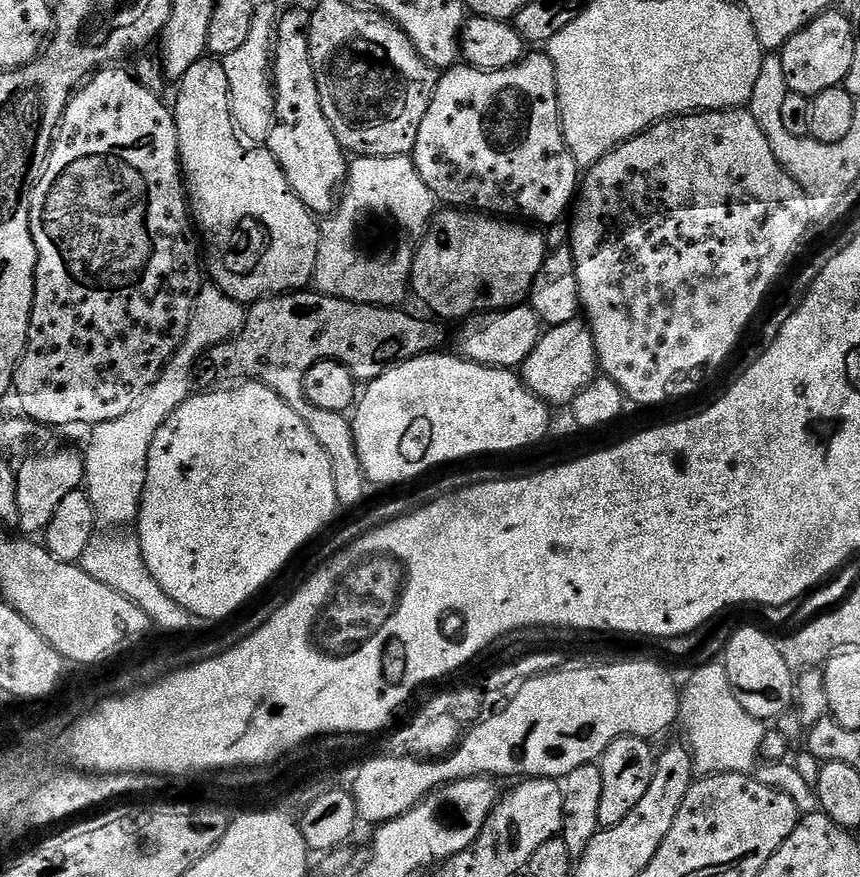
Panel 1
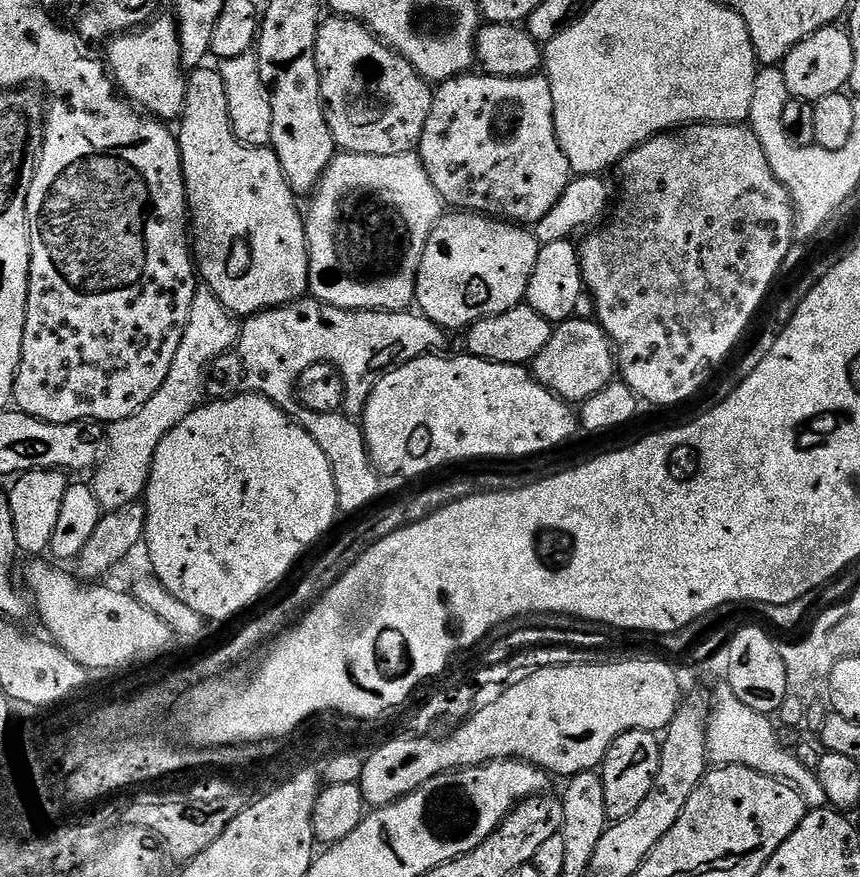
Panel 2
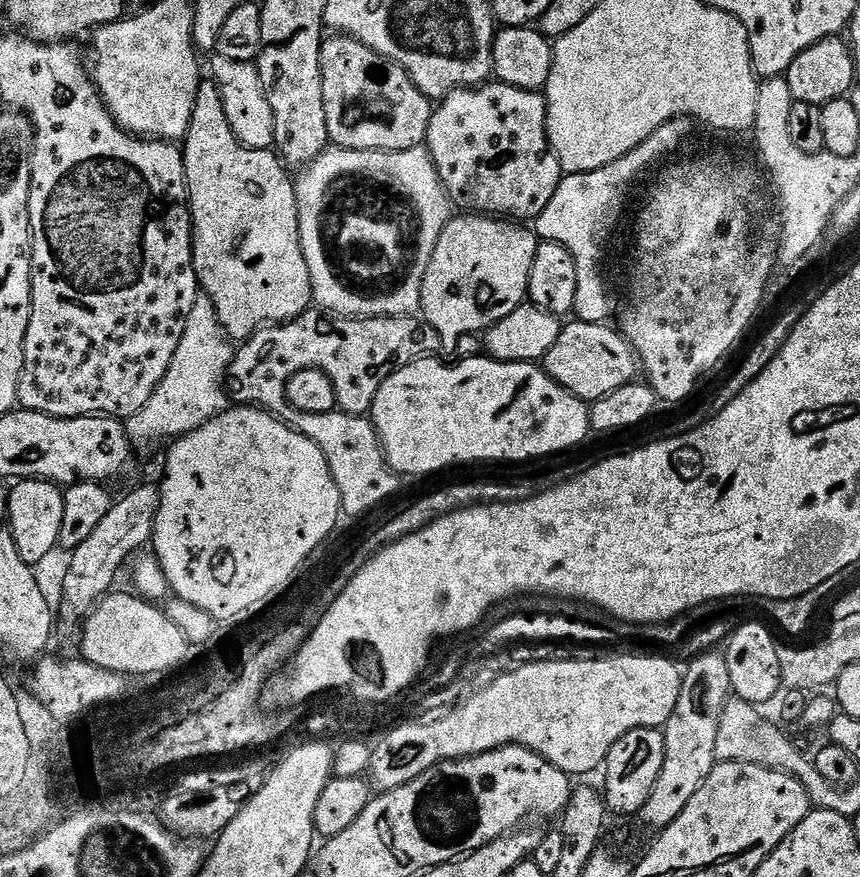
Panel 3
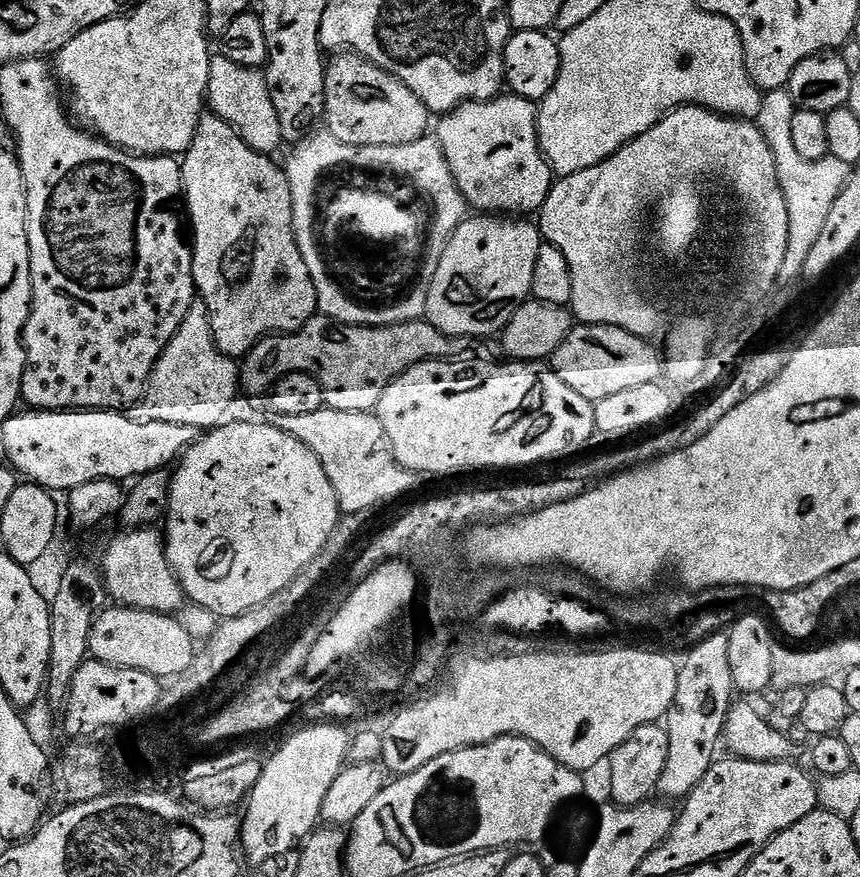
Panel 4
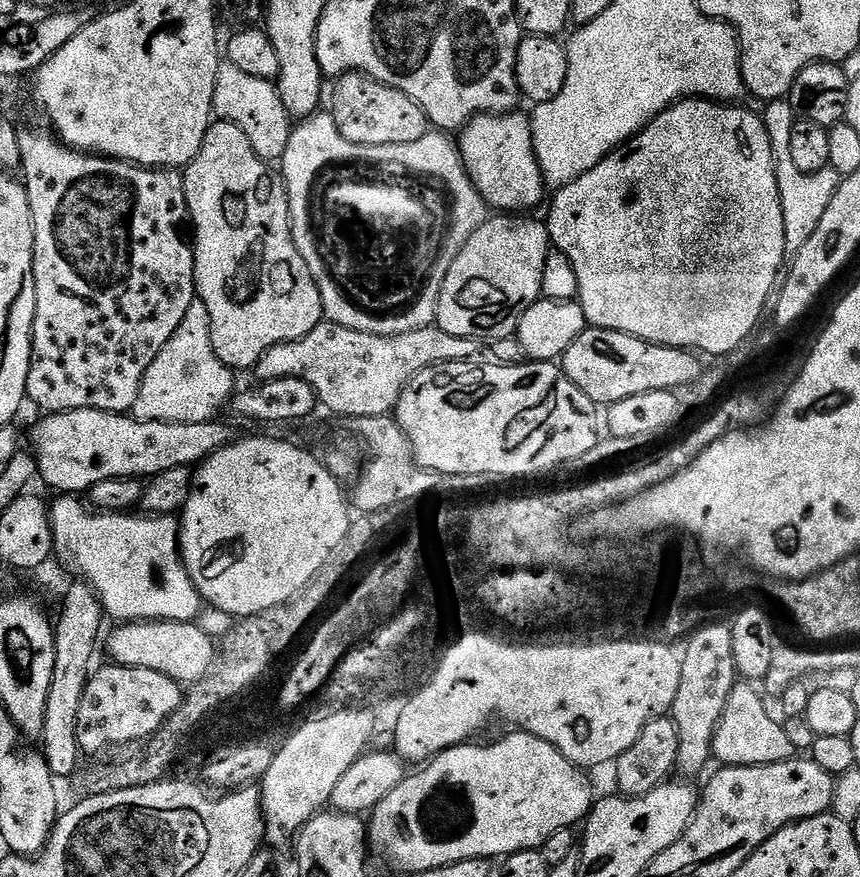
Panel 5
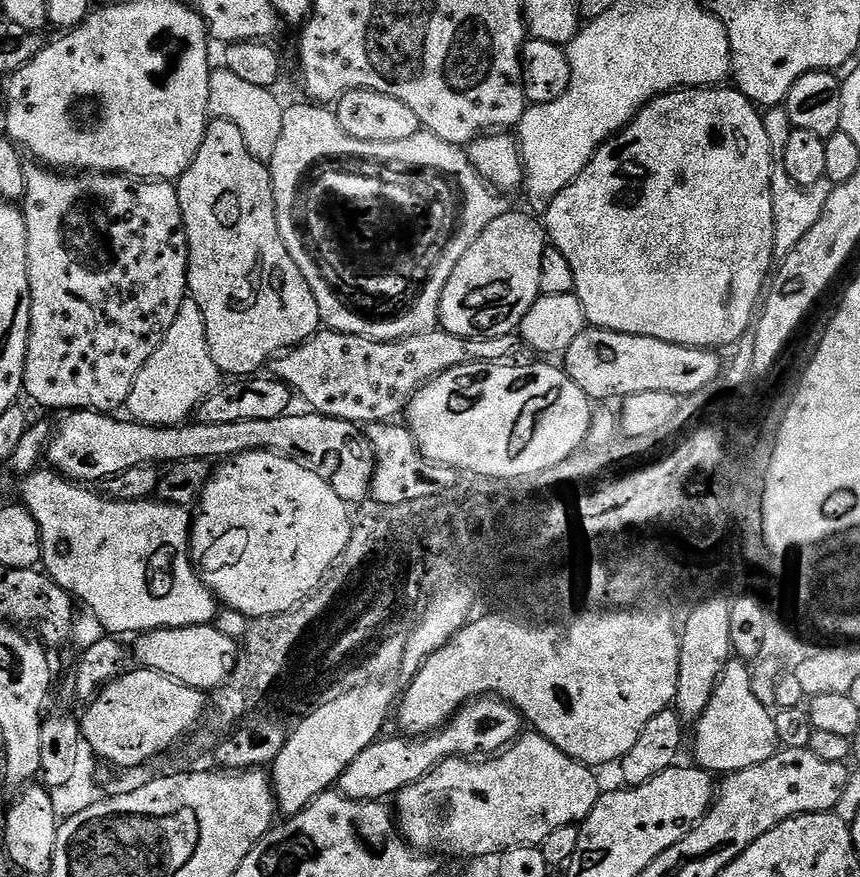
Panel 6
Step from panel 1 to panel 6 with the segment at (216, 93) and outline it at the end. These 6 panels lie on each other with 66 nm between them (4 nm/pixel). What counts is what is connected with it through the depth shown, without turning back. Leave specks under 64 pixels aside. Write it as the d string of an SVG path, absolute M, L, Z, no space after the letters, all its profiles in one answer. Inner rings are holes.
M213 119L208 125L202 146L194 158L192 165L175 181L178 202L182 206L184 229L188 235L188 290L190 299L198 302L202 310L202 318L206 318L206 338L210 346L210 358L219 366L221 373L228 378L251 378L261 371L260 368L273 358L293 349L297 344L310 340L322 328L318 302L314 298L314 290L310 290L310 282L302 278L302 270L298 270L298 262L290 258L290 250L282 242L282 234L278 228L276 217L276 202L274 200L274 186L272 176L268 172L268 165L263 160L254 158L246 146L246 138L242 138L242 130L234 126L234 122Z

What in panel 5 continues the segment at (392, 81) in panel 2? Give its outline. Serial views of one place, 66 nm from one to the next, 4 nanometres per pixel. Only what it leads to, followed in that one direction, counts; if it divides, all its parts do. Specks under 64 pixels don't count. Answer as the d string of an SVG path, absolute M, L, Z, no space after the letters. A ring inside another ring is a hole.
M351 70L335 81L336 89L332 92L330 111L336 120L338 130L342 130L342 138L350 138L350 142L369 144L370 146L386 146L394 142L418 142L422 134L430 130L426 114L402 90L394 90L377 80L371 80L363 72Z

